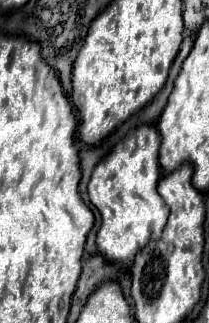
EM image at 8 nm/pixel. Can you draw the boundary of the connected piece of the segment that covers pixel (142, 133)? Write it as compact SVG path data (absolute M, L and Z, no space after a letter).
M141 124L135 130L131 130L111 152L105 156L93 170L93 176L89 180L87 192L91 204L101 212L103 224L97 232L97 248L99 252L111 260L111 262L125 262L131 264L137 250L141 250L149 240L157 240L161 236L161 230L169 218L169 208L165 206L163 198L157 194L157 182L161 178L161 166L159 166L159 146L161 138L155 128L155 124Z

